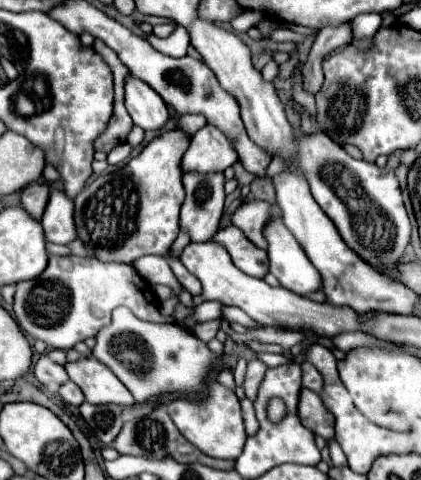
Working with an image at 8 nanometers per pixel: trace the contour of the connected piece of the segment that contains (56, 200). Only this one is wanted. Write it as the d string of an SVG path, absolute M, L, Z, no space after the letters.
M52 189L52 195L48 197L48 207L42 215L42 227L44 235L50 243L68 245L76 239L76 227L72 219L74 203L68 199L60 189Z

